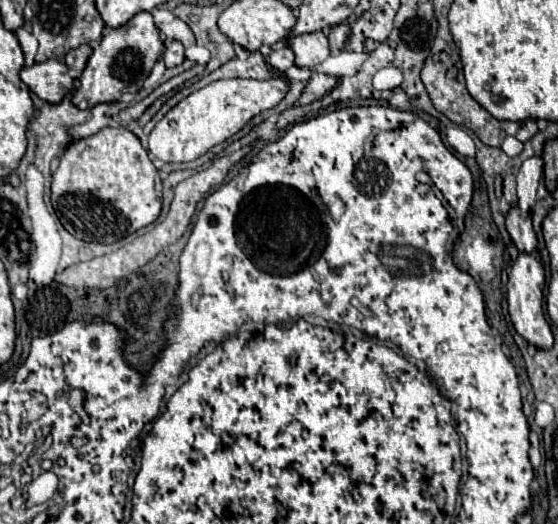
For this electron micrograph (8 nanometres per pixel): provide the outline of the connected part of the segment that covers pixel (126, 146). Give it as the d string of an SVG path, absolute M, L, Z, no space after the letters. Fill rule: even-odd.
M104 127L90 137L72 141L58 157L58 167L52 173L52 207L70 235L82 241L116 243L158 219L162 211L162 179L150 161L148 149L142 147L132 131L126 127Z

